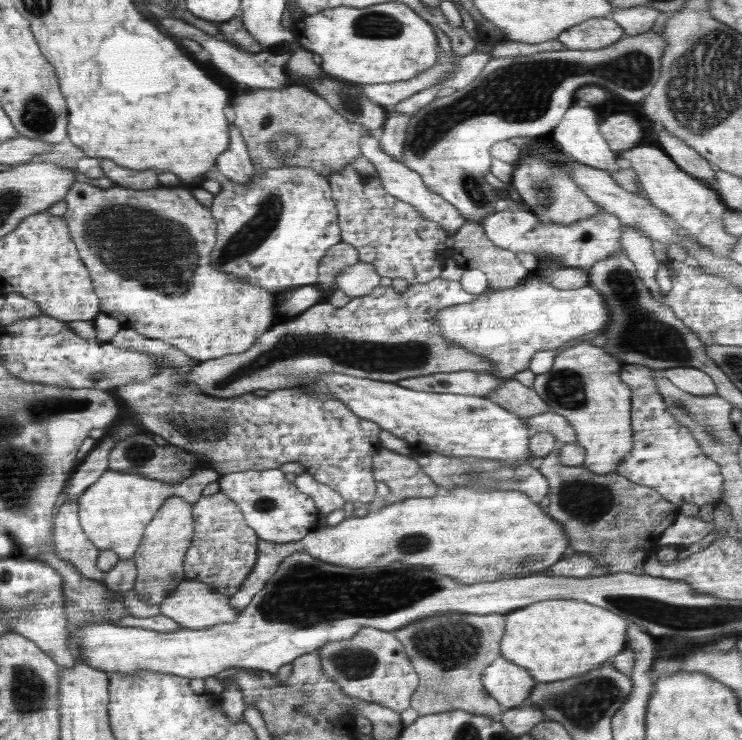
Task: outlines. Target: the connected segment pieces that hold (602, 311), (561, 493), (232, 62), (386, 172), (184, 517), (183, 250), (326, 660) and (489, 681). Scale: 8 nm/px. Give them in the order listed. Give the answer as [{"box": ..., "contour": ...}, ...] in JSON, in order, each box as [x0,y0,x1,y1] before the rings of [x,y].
[{"box":[435,275,609,379],"contour":[[[539,275],[510,289],[485,290],[472,302],[450,306],[441,310],[435,318],[441,326],[442,336],[449,342],[468,349],[480,357],[488,357],[493,362],[490,373],[499,379],[512,379],[512,376],[528,368],[530,359],[539,350],[561,348],[568,340],[576,340],[590,332],[603,329],[609,322],[608,307],[601,292],[591,284],[577,289],[560,290],[544,281]]]},{"box":[537,448,680,575],"contour":[[[558,448],[541,458],[537,466],[550,485],[546,496],[550,500],[548,514],[565,527],[570,552],[590,555],[597,562],[597,566],[608,566],[608,575],[610,573],[639,575],[644,573],[645,560],[651,553],[656,553],[655,546],[658,538],[676,520],[680,514],[680,507],[670,500],[664,500],[657,490],[636,484],[618,473],[599,475],[591,473],[583,464],[579,467],[563,465],[559,459]]]},{"box":[160,15,294,89],"contour":[[[160,15],[160,23],[172,34],[175,40],[187,38],[199,42],[203,48],[203,58],[206,58],[208,64],[214,64],[216,68],[226,72],[232,80],[236,80],[240,84],[246,84],[251,89],[281,89],[294,83],[294,80],[285,72],[285,62],[290,58],[290,50],[281,51],[280,53],[266,52],[264,50],[257,53],[249,53],[248,51],[241,51],[228,41],[217,39],[183,20]]]},{"box":[360,134,465,238],"contour":[[[368,134],[368,136],[362,138],[362,142],[360,142],[360,153],[376,169],[385,192],[388,192],[394,198],[398,198],[398,200],[412,204],[422,216],[425,216],[428,220],[437,222],[440,228],[443,228],[443,231],[448,234],[449,238],[453,234],[456,234],[458,229],[465,223],[465,218],[458,212],[458,209],[454,205],[446,202],[446,199],[440,198],[430,188],[424,186],[424,182],[422,182],[418,171],[412,170],[406,164],[402,164],[402,161],[396,162],[392,156],[388,156],[380,148],[380,142],[378,142],[378,136],[376,134]]]},{"box":[132,497,194,606],"contour":[[[180,497],[166,499],[147,524],[140,546],[132,556],[137,566],[133,589],[136,596],[150,606],[160,605],[185,579],[183,560],[192,542],[194,530],[192,505]]]},{"box":[62,184,277,362],"contour":[[[74,184],[66,195],[67,209],[62,218],[68,225],[69,235],[76,245],[80,261],[89,270],[94,292],[98,295],[101,312],[116,318],[125,328],[131,328],[146,338],[156,339],[174,345],[174,348],[182,350],[197,362],[209,361],[227,354],[246,352],[257,338],[266,332],[272,324],[277,322],[275,308],[275,293],[263,289],[258,285],[244,282],[233,274],[223,273],[210,266],[210,253],[216,242],[217,222],[214,220],[209,207],[202,206],[192,195],[191,187],[155,187],[152,190],[132,190],[128,188],[98,188],[92,184]]]},{"box":[315,628,419,713],"contour":[[[364,628],[350,640],[324,643],[315,652],[322,663],[324,675],[338,683],[344,694],[387,706],[399,713],[410,707],[419,678],[414,673],[402,643],[394,637],[393,632]]]},{"box":[481,656,536,712],"contour":[[[502,656],[482,672],[481,683],[488,694],[498,701],[502,712],[518,707],[534,690],[536,682],[528,670],[522,670]]]}]

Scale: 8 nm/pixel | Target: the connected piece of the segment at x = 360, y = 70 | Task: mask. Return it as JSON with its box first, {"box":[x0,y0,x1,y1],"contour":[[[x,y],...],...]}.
{"box":[290,2,440,85],"contour":[[[383,2],[366,8],[339,6],[326,9],[312,16],[302,16],[290,29],[302,49],[320,54],[322,62],[319,65],[327,75],[358,85],[410,80],[434,66],[440,51],[433,26],[404,2]]]}

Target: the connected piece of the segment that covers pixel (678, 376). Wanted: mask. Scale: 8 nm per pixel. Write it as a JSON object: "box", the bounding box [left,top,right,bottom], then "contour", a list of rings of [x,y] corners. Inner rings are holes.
{"box":[660,367,717,396],"contour":[[[692,367],[667,368],[660,370],[662,376],[666,377],[674,386],[694,396],[708,396],[717,394],[715,382],[709,374],[703,370]]]}

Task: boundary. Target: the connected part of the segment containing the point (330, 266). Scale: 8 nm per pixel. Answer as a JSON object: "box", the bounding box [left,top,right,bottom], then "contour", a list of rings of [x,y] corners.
{"box":[316,241,358,301],"contour":[[[340,241],[326,251],[326,255],[318,265],[319,275],[316,282],[323,290],[323,301],[336,290],[334,279],[343,271],[343,268],[354,266],[358,262],[358,252],[351,244]]]}

